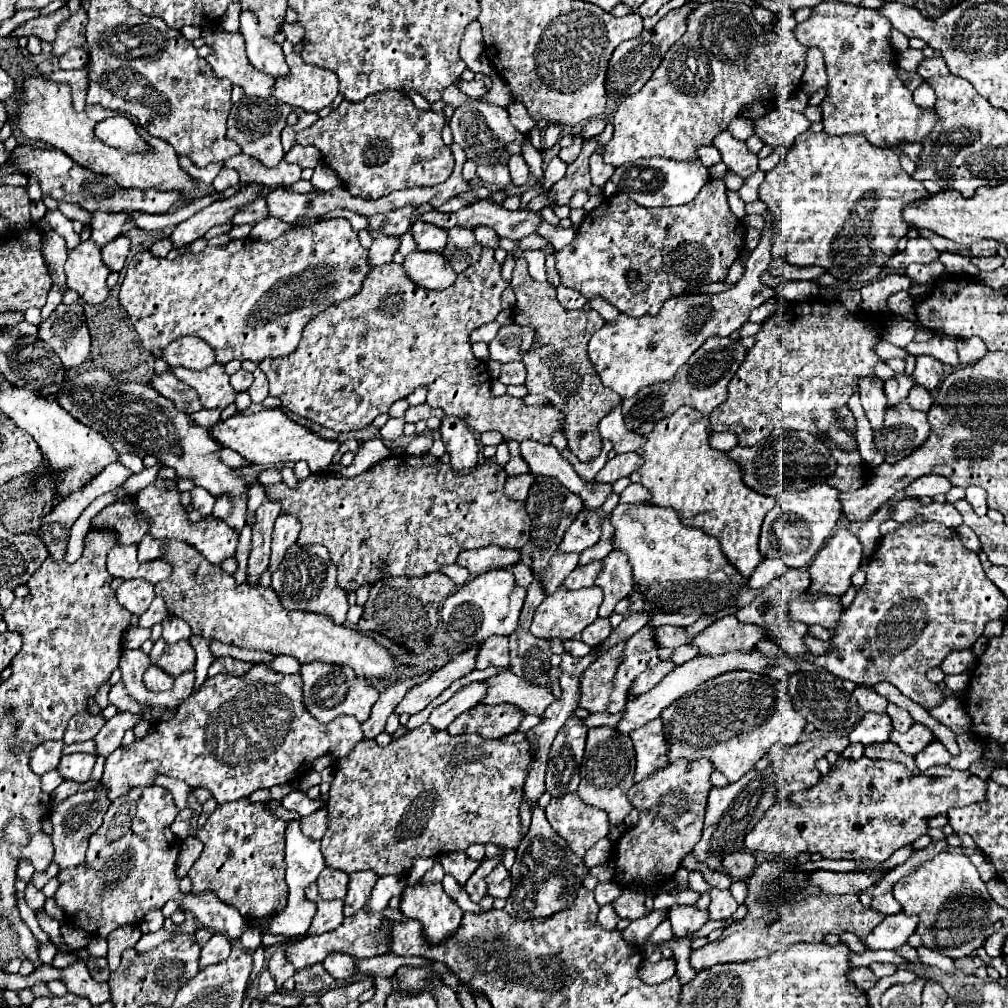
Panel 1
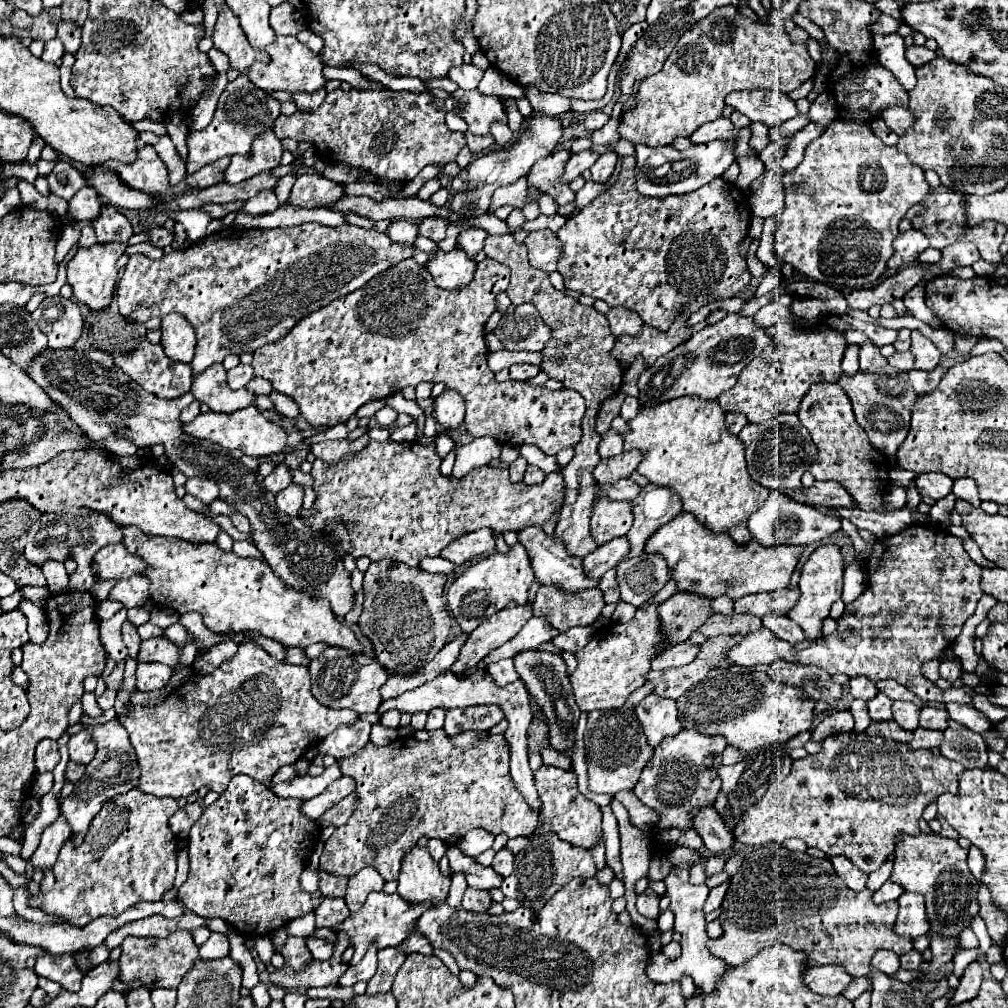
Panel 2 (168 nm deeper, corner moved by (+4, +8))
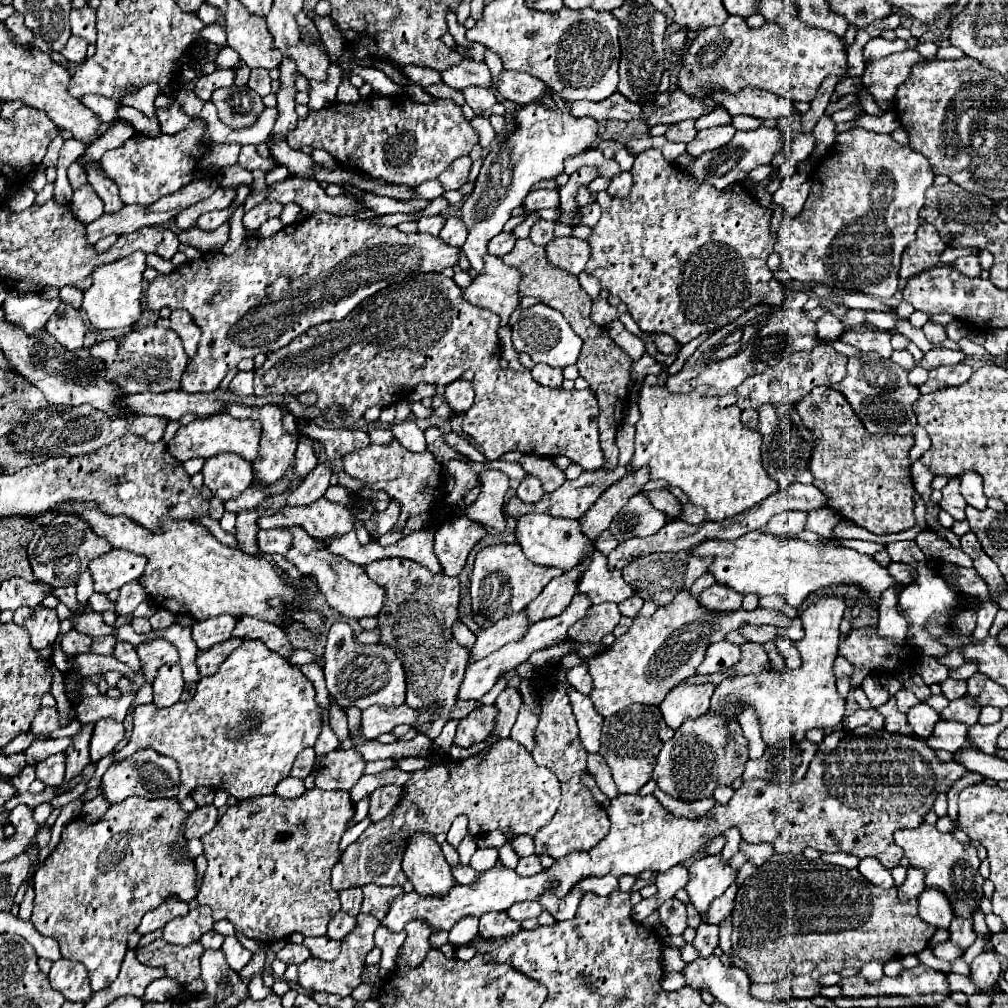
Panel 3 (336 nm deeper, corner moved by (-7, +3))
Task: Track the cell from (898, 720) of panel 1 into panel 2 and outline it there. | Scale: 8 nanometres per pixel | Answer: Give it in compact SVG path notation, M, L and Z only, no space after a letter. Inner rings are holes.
M893 701L891 709L893 709L893 721L897 721L901 729L915 731L919 727L919 721L917 721L919 707L917 705L907 703L907 701Z

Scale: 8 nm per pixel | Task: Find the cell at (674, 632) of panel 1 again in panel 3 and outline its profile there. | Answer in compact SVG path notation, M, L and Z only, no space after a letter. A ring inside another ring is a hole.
M742 626L738 632L744 634L750 642L758 642L758 644L764 644L778 636L776 626Z

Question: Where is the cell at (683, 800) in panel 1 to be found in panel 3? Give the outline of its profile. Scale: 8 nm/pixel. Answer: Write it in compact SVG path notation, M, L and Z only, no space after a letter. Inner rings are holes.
M702 714L698 718L688 718L676 734L662 746L652 778L658 782L658 788L670 796L682 800L698 800L712 796L714 788L732 782L742 776L748 762L748 740L742 734L738 720L728 720L720 714Z

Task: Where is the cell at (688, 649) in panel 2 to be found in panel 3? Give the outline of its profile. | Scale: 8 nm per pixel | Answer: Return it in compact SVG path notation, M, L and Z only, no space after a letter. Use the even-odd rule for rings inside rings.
M728 640L716 642L706 650L706 658L702 666L698 668L698 674L712 674L712 672L722 672L734 664L740 662L742 648L738 644L732 644Z

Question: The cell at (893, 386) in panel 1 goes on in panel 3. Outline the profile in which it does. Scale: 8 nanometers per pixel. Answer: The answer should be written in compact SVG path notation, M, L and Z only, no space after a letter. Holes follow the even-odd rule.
M934 348L930 352L924 354L924 360L920 362L922 368L926 370L932 370L936 366L942 366L942 364L958 364L966 358L966 354L962 350L948 350L948 348Z

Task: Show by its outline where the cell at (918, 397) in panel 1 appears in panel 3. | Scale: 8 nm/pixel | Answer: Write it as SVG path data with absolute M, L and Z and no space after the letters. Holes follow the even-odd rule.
M964 362L954 364L954 366L938 366L930 370L928 380L918 388L922 394L930 394L936 390L942 390L946 386L960 386L972 376L972 368Z

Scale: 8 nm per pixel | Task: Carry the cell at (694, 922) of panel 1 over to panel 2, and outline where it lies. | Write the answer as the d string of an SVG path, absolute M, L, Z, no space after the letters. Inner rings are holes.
M679 865L673 867L671 873L665 877L665 895L671 899L671 911L675 913L675 927L673 931L681 933L681 949L683 953L675 959L675 961L664 960L663 953L655 954L651 957L649 965L647 965L647 975L653 981L679 981L681 975L691 975L695 985L703 991L713 991L713 983L719 979L719 975L723 975L723 969L727 967L721 959L709 959L709 951L705 947L707 941L707 933L705 933L705 913L703 913L703 903L707 899L707 885L691 885L689 883L689 867L687 865Z

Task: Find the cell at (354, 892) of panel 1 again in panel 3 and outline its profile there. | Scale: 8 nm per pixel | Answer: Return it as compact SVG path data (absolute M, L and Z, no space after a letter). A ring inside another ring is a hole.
M368 884L362 888L364 892L364 904L362 904L362 912L364 914L372 914L374 918L382 920L386 918L388 910L390 910L390 904L396 896L402 894L402 888L394 886L394 888L382 888L382 886L374 886L374 884Z

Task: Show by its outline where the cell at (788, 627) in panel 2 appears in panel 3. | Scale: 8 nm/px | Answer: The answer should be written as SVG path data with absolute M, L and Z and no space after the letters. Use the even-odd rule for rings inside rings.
M682 590L676 594L676 598L670 604L660 606L654 616L634 618L632 628L624 636L616 638L614 644L606 648L602 654L594 656L592 660L582 660L576 654L566 654L562 656L560 664L566 668L570 664L582 664L582 662L588 664L590 676L594 680L594 690L590 694L590 700L594 702L598 714L610 716L636 702L660 704L674 686L696 674L698 666L704 660L706 648L710 644L724 640L728 632L738 630L742 624L787 628L789 622L790 620L780 610L768 610L768 608L756 608L752 612L740 608L734 610L732 614L714 612L700 606L696 596Z

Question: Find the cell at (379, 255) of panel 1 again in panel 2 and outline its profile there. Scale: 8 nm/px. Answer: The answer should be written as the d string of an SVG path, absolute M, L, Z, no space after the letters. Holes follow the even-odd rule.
M393 221L389 227L387 227L387 237L399 245L411 245L417 237L417 225L411 223L411 221Z

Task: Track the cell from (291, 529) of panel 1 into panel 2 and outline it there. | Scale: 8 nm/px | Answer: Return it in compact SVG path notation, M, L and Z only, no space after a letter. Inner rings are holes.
M293 483L291 487L283 489L283 493L279 493L275 497L275 503L281 513L295 519L295 517L299 517L299 511L301 511L301 499L303 499L303 489L301 489L301 485Z

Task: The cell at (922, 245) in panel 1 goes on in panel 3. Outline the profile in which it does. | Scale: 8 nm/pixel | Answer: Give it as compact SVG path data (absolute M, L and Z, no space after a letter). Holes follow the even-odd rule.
M920 224L916 232L916 240L906 246L902 254L900 278L908 280L912 276L922 274L922 270L930 270L940 264L940 254L946 250L946 244L938 236L932 224Z

